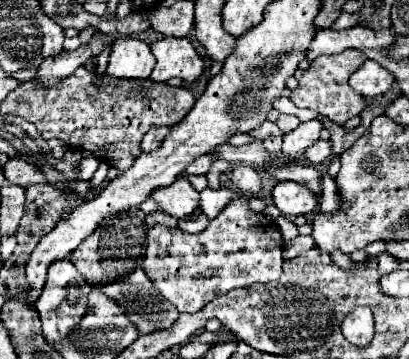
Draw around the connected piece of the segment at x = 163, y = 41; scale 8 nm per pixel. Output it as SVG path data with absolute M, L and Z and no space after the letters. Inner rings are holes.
M164 36L154 40L150 48L156 56L156 66L150 74L154 82L166 82L172 76L178 76L186 82L194 82L206 70L204 58L198 58L188 38Z

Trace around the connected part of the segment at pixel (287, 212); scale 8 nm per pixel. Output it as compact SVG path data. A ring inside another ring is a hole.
M278 182L272 190L272 200L276 204L276 208L284 214L284 216L300 216L300 214L312 214L318 200L314 196L312 190L308 190L306 186L298 184L298 182Z

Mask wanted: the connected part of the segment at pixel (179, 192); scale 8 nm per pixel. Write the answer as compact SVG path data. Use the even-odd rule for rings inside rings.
M178 178L170 186L156 188L150 192L150 198L158 204L158 210L174 218L186 218L198 206L200 194L192 188L188 178Z

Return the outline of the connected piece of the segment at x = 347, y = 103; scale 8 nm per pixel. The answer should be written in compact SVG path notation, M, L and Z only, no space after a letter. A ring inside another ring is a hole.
M346 50L338 56L320 56L312 62L310 70L302 74L298 80L298 88L292 92L290 100L298 108L310 108L322 116L328 116L336 124L344 124L348 118L358 116L364 110L364 98L360 98L348 84L348 78L366 62L368 58L362 56L358 50Z

